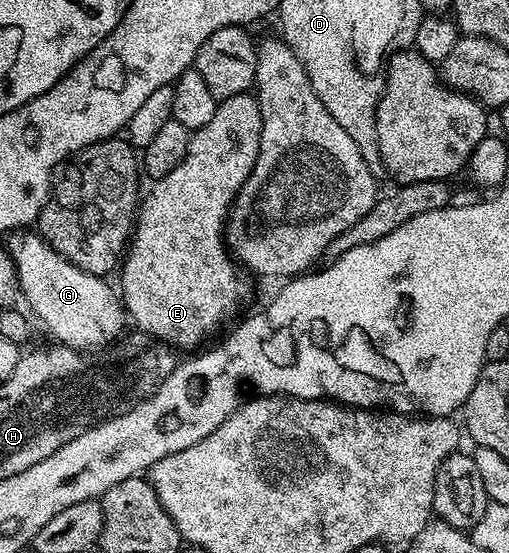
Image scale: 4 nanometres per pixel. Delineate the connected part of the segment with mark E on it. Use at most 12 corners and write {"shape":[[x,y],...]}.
{"shape":[[250,92],[149,185],[120,264],[137,331],[197,349],[249,298],[230,207],[256,166]]}

